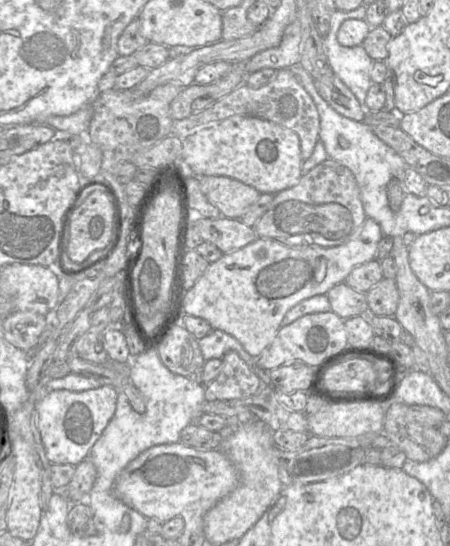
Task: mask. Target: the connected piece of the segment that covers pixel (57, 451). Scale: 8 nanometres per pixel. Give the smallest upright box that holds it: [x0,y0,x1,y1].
[36,386,117,466]

